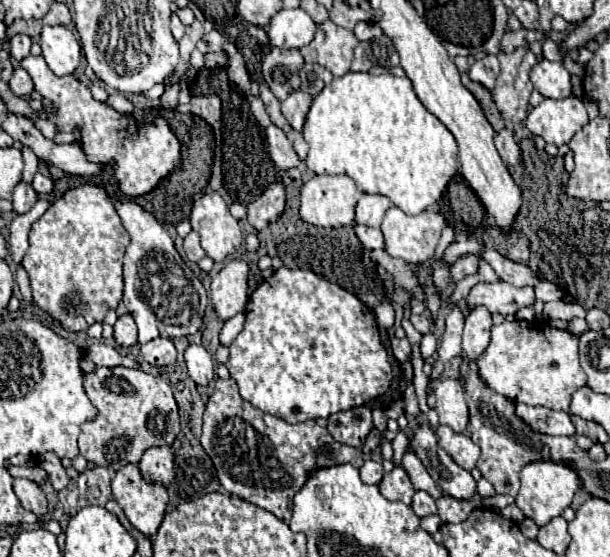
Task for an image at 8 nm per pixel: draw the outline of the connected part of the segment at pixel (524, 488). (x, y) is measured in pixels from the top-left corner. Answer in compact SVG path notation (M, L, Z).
M537 460L529 462L521 470L521 490L517 494L515 504L523 510L527 518L533 518L537 526L545 526L555 516L561 516L563 510L571 504L573 494L579 490L579 474L569 464L559 464L553 460Z

